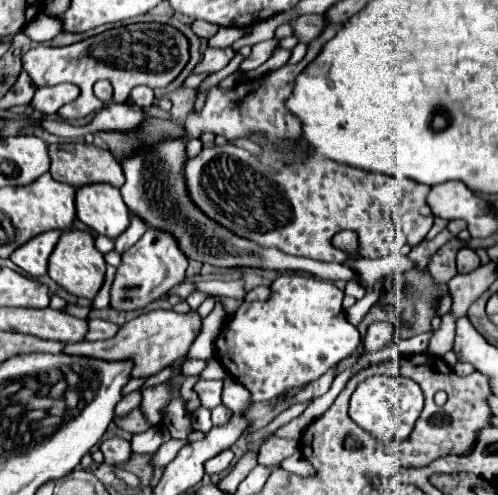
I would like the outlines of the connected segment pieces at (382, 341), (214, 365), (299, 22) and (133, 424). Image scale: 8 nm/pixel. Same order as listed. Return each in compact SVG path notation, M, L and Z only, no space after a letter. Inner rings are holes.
M372 323L366 333L366 353L374 353L386 347L392 341L392 325L390 323Z
M208 359L206 369L200 373L200 377L204 377L204 379L224 379L226 371L222 369L222 365L216 359Z
M302 15L292 21L292 27L296 31L296 37L308 45L328 27L328 21L324 21L324 15Z
M132 409L128 415L124 417L114 417L114 423L116 427L124 429L124 431L130 431L130 433L144 433L150 425L146 423L146 419L142 417L140 409Z

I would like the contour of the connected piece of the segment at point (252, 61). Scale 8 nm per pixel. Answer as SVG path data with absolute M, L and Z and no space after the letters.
M270 39L270 41L262 41L262 43L256 43L252 47L252 55L244 59L242 63L242 69L240 72L252 71L252 69L258 69L262 63L268 61L268 57L272 57L272 53L278 49L278 39Z

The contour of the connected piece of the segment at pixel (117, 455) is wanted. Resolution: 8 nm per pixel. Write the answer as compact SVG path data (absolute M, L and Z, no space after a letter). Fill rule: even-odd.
M110 437L110 439L102 441L100 451L104 453L104 461L108 465L116 465L120 461L126 461L132 455L130 443L126 439L120 439L120 437Z

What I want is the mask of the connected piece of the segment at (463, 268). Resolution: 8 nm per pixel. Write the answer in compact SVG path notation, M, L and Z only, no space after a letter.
M464 247L458 251L458 259L456 259L456 269L458 273L470 273L474 269L478 269L482 263L480 263L480 257L470 249L470 247Z

